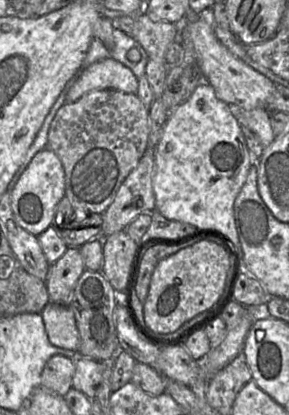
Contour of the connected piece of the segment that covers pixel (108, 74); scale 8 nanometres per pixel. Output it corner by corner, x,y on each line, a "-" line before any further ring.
107,58
88,66
66,95
66,103
73,103
91,90
112,89
137,94
138,79
121,62

